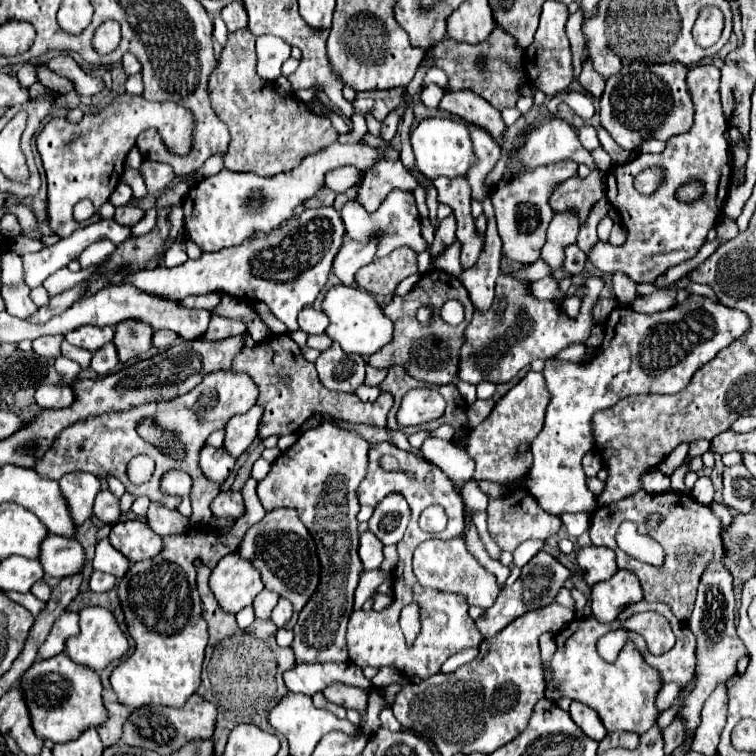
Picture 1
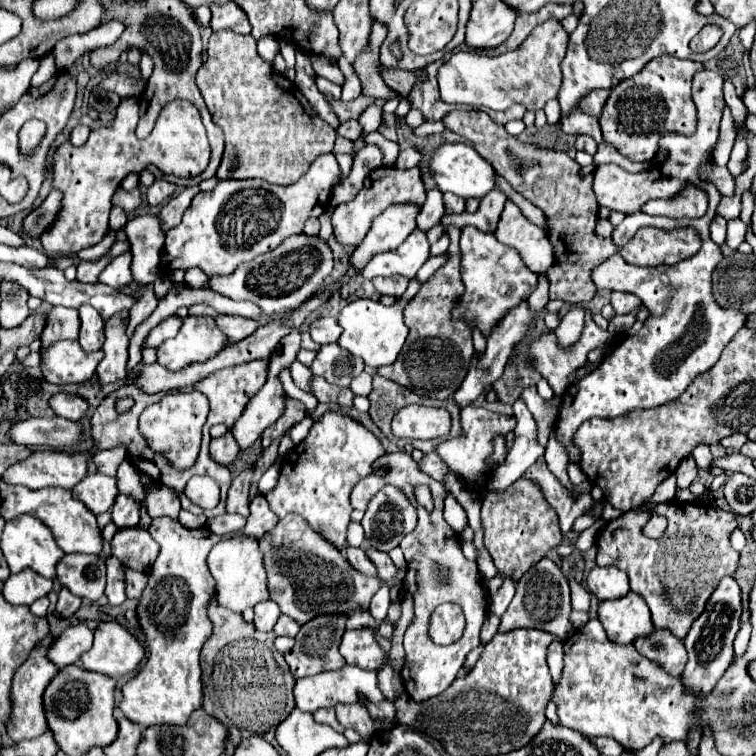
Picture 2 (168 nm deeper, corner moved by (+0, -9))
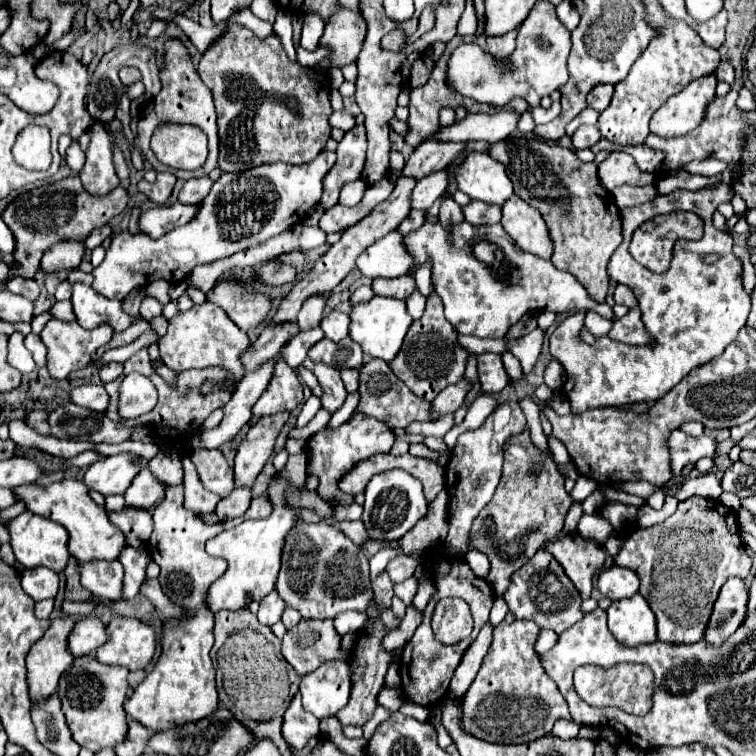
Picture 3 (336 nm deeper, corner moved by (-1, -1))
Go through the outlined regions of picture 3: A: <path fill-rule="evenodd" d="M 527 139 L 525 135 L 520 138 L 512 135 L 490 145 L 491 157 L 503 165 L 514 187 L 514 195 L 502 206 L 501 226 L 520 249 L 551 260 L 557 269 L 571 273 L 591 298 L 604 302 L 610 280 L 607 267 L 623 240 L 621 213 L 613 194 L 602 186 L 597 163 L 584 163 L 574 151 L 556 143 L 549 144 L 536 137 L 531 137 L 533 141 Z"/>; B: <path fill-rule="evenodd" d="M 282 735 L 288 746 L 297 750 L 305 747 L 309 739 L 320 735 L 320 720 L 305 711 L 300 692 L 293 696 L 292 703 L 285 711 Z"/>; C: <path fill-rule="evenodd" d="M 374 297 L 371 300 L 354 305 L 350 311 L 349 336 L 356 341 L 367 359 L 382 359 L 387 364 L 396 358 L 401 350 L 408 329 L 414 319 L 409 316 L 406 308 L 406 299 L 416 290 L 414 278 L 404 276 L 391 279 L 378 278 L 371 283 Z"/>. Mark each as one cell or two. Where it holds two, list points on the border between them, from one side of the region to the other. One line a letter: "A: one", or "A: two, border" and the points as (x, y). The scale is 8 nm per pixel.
A: two, border (514, 194), (532, 206), (544, 220), (549, 238), (553, 244), (550, 259)
B: one
C: two, border (374, 296), (393, 296), (405, 301)

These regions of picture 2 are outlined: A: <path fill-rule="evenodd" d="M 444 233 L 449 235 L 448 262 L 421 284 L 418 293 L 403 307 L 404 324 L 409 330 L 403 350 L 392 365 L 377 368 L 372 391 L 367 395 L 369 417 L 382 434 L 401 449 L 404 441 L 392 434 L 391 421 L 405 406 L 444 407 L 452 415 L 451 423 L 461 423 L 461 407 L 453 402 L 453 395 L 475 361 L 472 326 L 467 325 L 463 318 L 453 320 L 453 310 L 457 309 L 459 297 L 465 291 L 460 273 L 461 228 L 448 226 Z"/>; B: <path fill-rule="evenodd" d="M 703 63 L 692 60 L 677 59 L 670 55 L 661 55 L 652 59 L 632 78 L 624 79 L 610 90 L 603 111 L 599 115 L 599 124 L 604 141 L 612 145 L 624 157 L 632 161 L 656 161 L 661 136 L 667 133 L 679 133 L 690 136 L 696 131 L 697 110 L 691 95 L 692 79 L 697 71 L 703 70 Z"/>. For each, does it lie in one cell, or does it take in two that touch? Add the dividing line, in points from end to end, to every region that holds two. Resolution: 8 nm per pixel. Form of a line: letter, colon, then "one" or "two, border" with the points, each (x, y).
A: two, border (377, 374), (379, 373), (385, 378), (429, 397), (437, 399), (452, 397)
B: one

